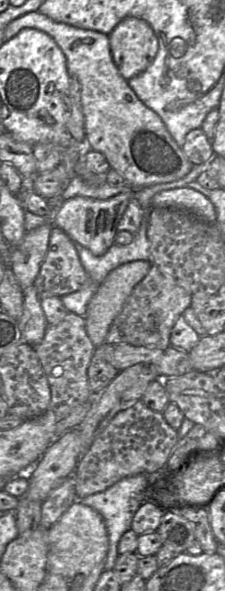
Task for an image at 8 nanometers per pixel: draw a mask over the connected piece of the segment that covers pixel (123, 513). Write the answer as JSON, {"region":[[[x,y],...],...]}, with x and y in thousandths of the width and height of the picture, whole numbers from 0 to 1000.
{"region":[[[609,802],[556,807],[462,831],[431,832],[382,839],[369,844],[342,844],[369,853],[422,861],[458,875],[480,902],[484,931],[467,949],[467,963],[493,964],[507,961],[511,951],[529,939],[524,919],[542,905],[582,895],[591,873],[618,856],[653,846],[653,836],[676,836],[671,822],[689,827],[689,817],[716,802]]]}

